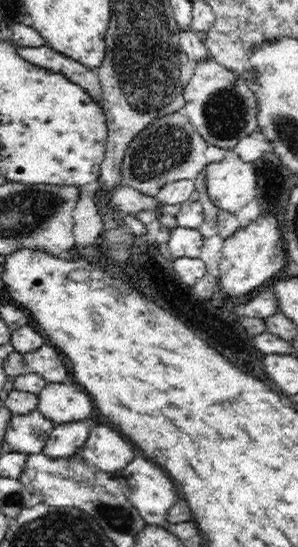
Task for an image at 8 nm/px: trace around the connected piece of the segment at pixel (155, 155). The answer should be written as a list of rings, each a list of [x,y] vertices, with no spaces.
[[[183,111],[161,117],[140,131],[127,147],[121,165],[122,185],[133,187],[141,194],[157,197],[159,191],[169,183],[194,180],[207,165],[207,145]]]

